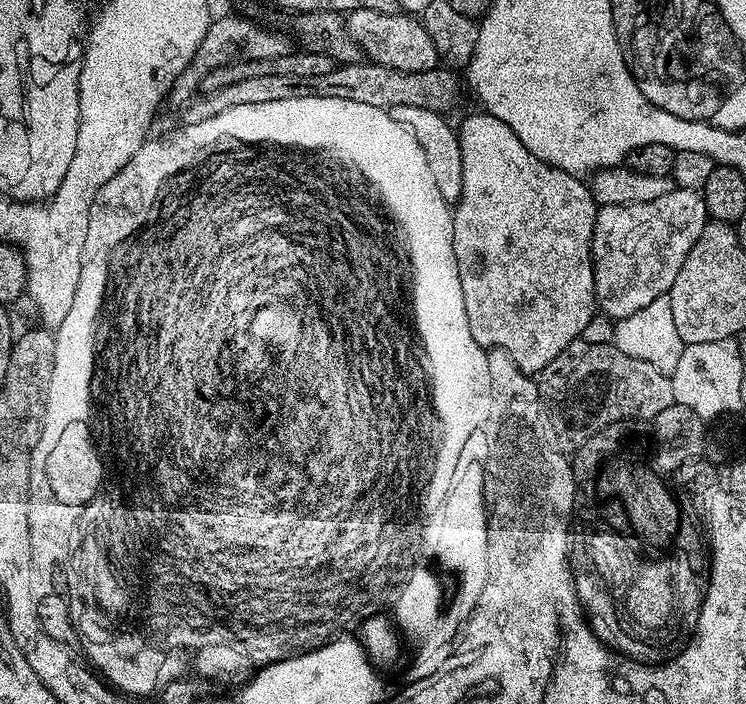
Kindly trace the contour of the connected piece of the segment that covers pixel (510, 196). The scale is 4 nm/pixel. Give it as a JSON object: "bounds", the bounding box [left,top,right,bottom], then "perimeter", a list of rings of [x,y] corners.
{"bounds":[452,114,598,377],"perimeter":[[[487,114],[480,116],[468,116],[461,124],[458,124],[458,135],[460,138],[460,150],[462,152],[462,194],[460,201],[454,206],[452,220],[456,224],[456,254],[459,256],[460,272],[463,277],[464,299],[467,300],[467,312],[479,344],[500,344],[511,352],[514,366],[522,370],[527,376],[535,377],[570,342],[581,339],[584,332],[592,324],[592,319],[598,316],[598,305],[596,303],[596,291],[594,290],[594,266],[592,265],[592,227],[596,221],[597,203],[592,197],[591,187],[581,177],[572,176],[569,172],[558,170],[530,154],[514,130],[506,126],[498,118]]]}

